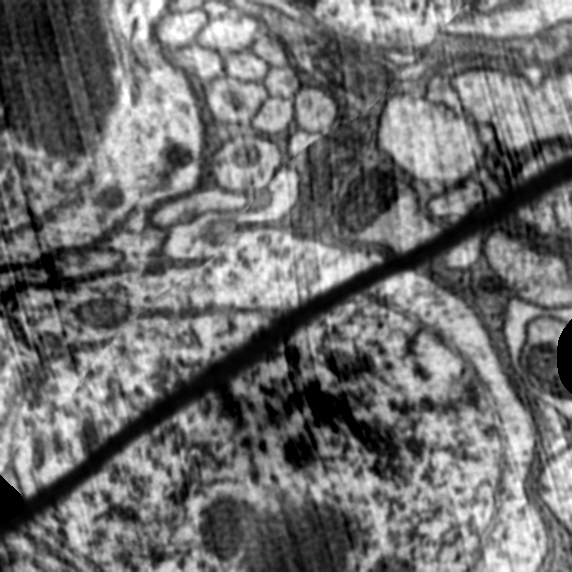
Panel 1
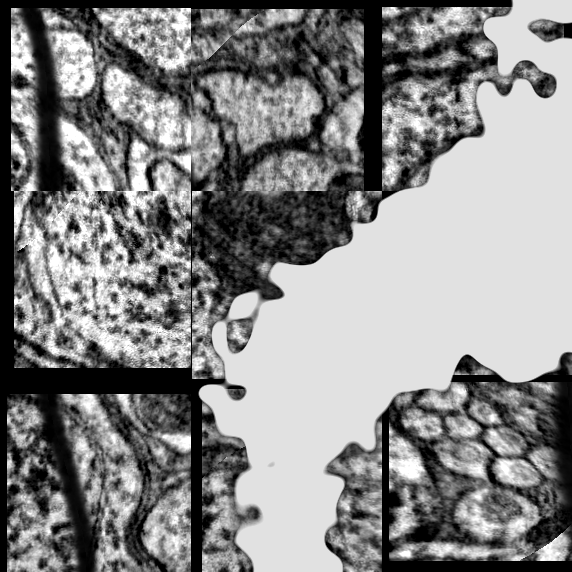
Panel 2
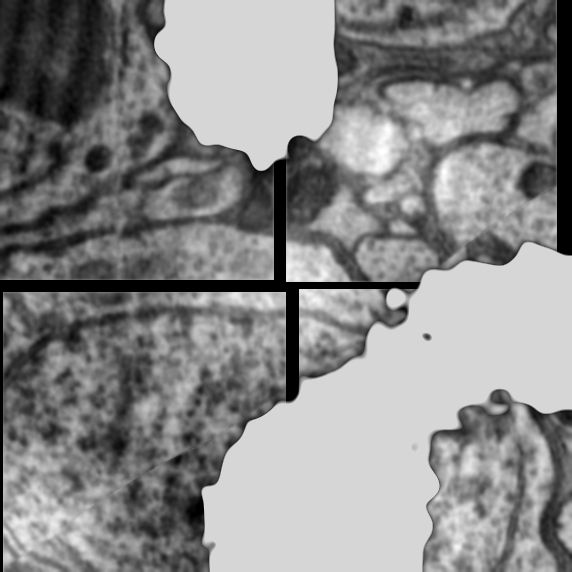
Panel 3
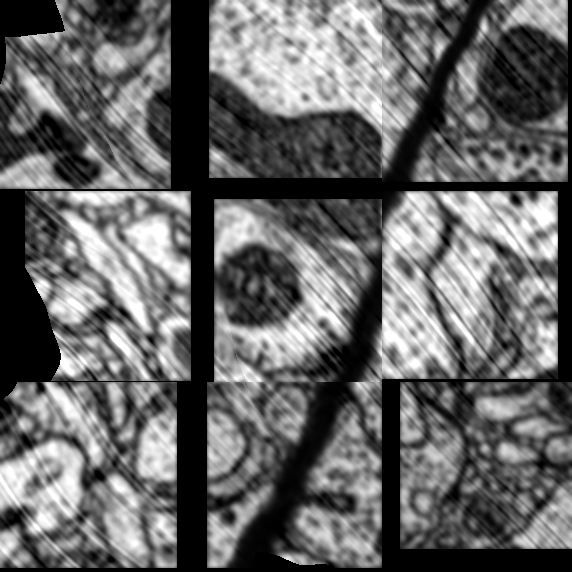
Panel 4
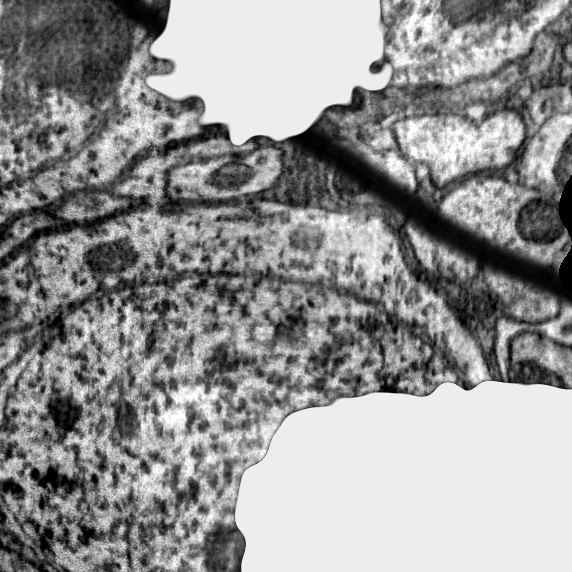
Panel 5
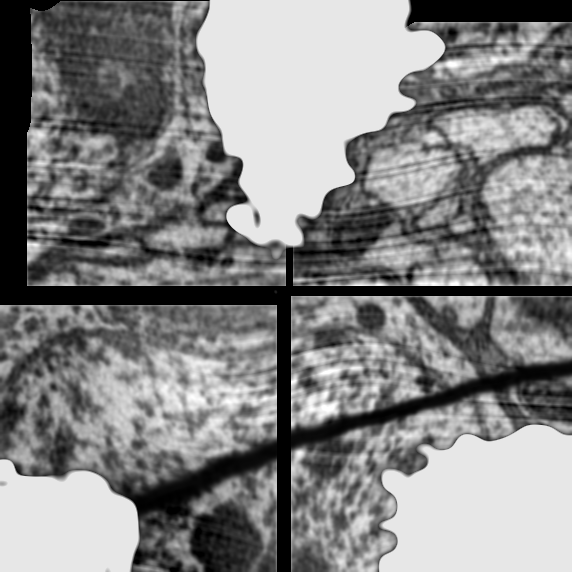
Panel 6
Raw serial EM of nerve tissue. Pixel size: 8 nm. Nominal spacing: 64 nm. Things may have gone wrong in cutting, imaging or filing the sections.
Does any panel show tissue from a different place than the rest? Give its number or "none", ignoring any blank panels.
4

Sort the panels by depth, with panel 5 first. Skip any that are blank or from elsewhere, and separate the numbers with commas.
5, 1, 3, 2, 6

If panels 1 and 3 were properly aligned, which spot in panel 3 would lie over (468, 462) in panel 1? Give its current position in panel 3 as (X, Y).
(486, 495)

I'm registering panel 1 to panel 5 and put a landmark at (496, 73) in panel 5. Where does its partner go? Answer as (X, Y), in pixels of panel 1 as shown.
(546, 34)

